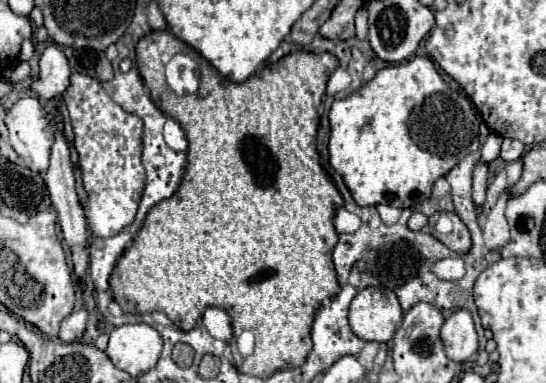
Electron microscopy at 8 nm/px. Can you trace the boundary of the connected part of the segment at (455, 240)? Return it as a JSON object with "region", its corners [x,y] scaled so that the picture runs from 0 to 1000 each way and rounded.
{"region":[[[797,554],[793,564],[786,564],[786,601],[797,621],[804,621],[808,632],[815,632],[815,642],[822,642],[830,658],[837,663],[855,663],[863,653],[863,611],[855,601],[855,590],[844,580],[844,569],[833,554],[819,554],[819,569],[826,574],[826,606],[808,611],[797,601],[797,580],[804,569],[804,554]]]}

